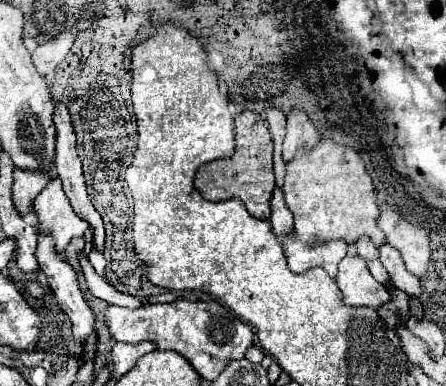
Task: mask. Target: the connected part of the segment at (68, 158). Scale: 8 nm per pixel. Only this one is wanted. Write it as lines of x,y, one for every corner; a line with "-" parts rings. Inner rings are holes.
59,104
55,108
55,126
57,126
57,158
55,158
55,166
57,166
57,174
63,182
63,190
75,210
75,214
79,218
83,218
85,222
89,222
89,228
93,230
93,250
97,252
103,252
103,246
105,246
105,228
103,228
103,220
99,216
99,212
95,210
95,206
91,204
89,196
87,196
87,190
85,190
85,178
83,178
83,170
81,170
81,162
77,158
77,152
75,152
75,132
73,132
73,126
71,126
71,118
67,114
67,108
63,104

